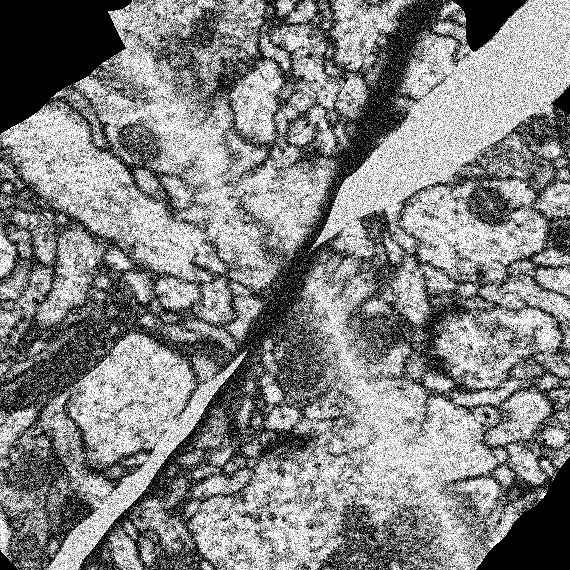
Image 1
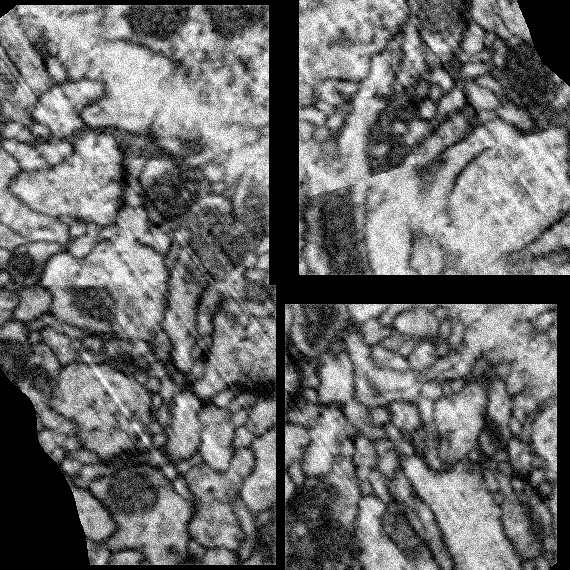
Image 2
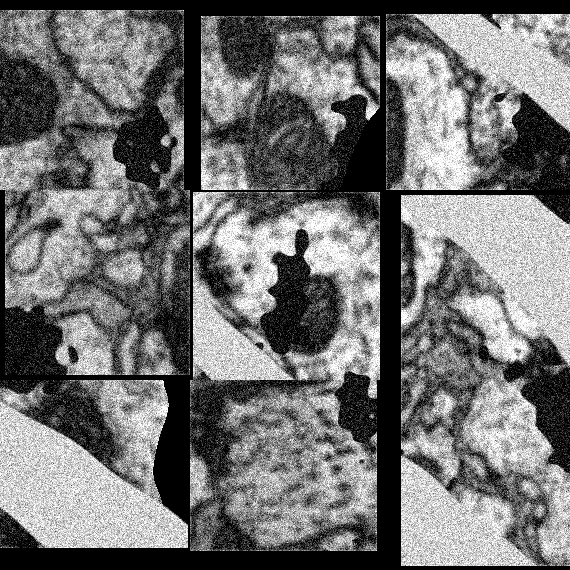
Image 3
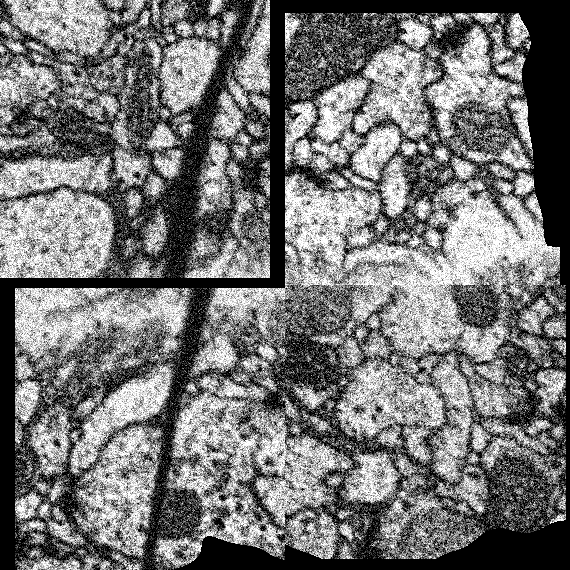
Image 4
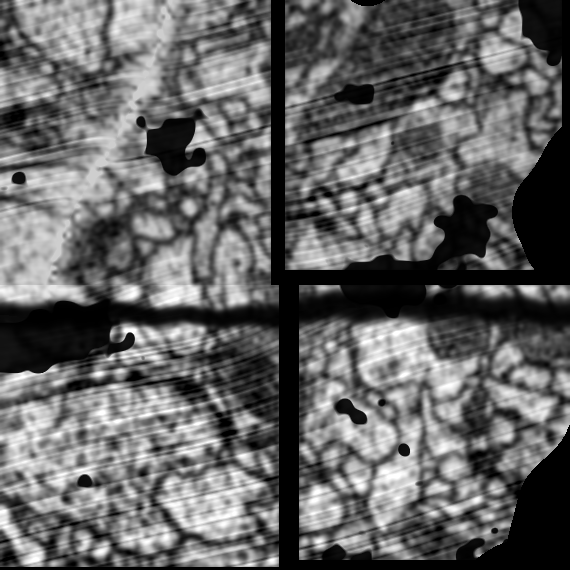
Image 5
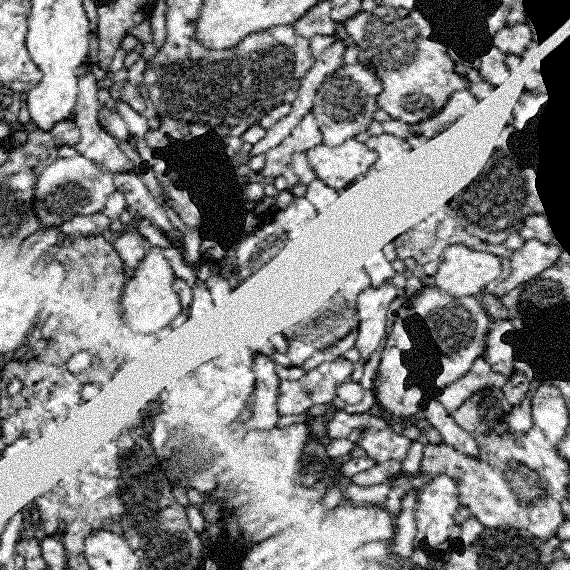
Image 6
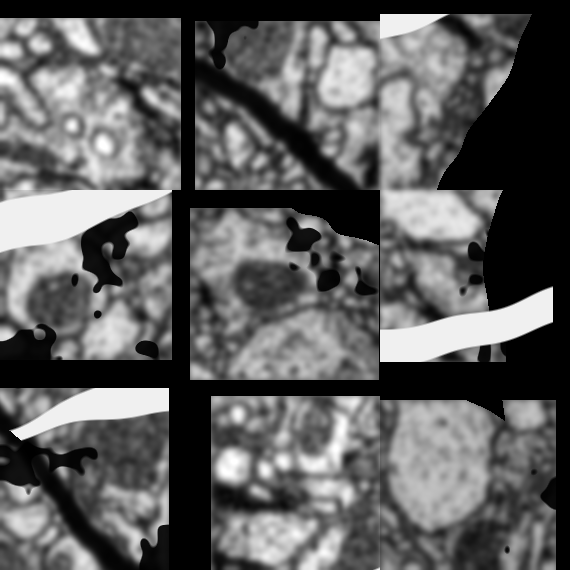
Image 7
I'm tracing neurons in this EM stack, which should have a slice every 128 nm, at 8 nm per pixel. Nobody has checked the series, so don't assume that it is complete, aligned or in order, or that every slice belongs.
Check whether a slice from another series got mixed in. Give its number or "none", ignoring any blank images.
3

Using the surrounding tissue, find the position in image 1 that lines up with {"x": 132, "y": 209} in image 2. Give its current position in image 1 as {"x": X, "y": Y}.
{"x": 419, "y": 329}

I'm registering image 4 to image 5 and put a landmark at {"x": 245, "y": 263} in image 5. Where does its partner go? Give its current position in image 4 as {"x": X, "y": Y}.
{"x": 222, "y": 207}

